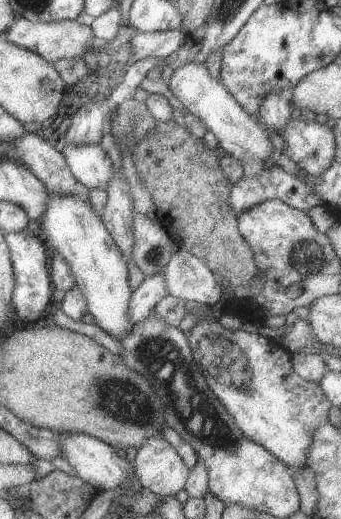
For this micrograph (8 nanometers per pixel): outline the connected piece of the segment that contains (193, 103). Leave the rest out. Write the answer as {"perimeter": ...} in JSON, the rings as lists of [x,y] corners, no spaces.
{"perimeter":[[[188,62],[176,68],[168,88],[174,94],[174,98],[184,106],[186,112],[202,120],[212,138],[212,144],[222,148],[228,154],[228,158],[234,158],[244,166],[244,176],[256,176],[266,166],[272,166],[264,162],[274,150],[266,138],[264,128],[234,100],[234,96],[226,90],[226,86],[218,78],[210,78],[206,64]]]}

